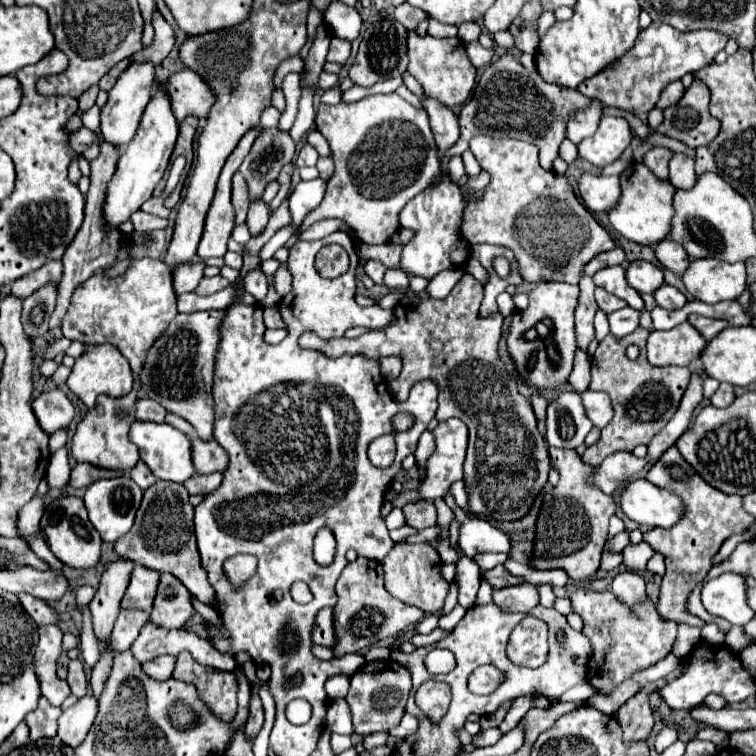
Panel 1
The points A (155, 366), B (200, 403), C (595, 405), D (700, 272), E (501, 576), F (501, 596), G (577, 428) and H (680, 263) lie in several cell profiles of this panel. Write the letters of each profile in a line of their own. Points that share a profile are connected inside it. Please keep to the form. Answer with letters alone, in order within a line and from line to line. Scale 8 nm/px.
A B
C
D
E
F
G
H

